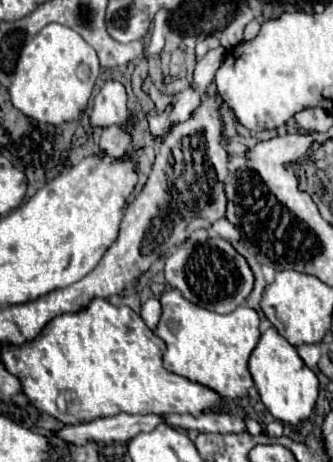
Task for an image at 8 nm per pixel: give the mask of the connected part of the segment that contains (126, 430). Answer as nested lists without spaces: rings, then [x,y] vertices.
[[[118,414],[110,418],[98,418],[88,424],[66,426],[58,432],[58,436],[72,444],[86,444],[90,440],[96,442],[128,442],[140,432],[152,432],[164,418],[160,414]]]

